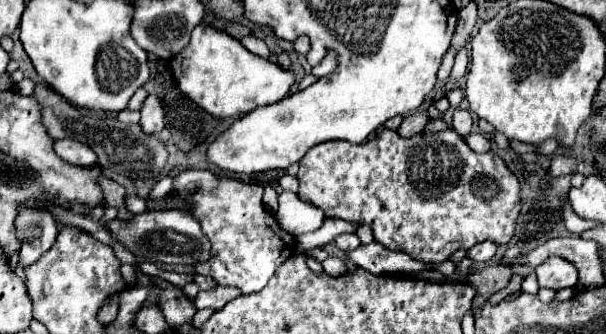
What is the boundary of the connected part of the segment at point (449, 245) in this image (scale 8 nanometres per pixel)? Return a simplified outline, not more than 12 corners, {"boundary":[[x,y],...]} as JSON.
{"boundary":[[454,130],[330,140],[298,196],[442,264],[506,244],[520,180]]}

